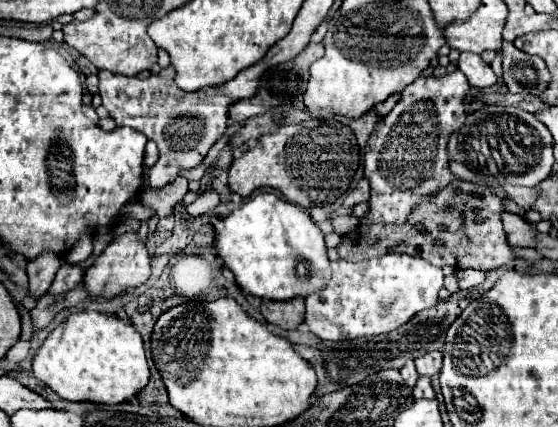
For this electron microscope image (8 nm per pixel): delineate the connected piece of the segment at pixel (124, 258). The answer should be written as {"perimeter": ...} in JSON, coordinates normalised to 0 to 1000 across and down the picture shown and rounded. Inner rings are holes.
{"perimeter":[[[247,541],[219,546],[215,555],[201,560],[190,583],[176,597],[176,607],[154,630],[151,639],[151,667],[161,691],[197,700],[204,691],[222,686],[233,672],[254,667],[269,649],[269,597],[262,583],[262,569],[251,560]]]}

